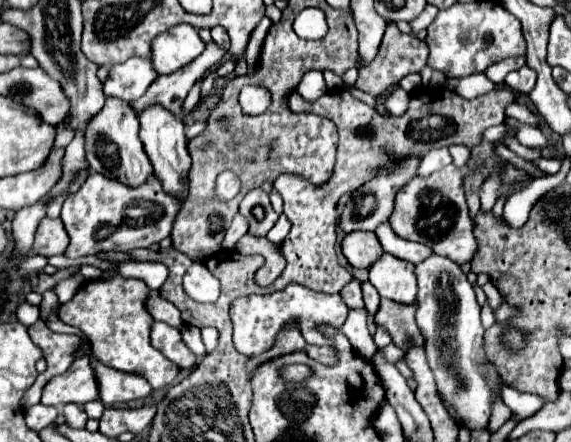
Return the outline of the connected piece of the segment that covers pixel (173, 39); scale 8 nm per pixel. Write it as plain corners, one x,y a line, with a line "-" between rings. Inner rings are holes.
186,23
164,31
152,43
152,65
158,75
170,75
190,61
194,61
204,51
204,41
200,41
198,31

